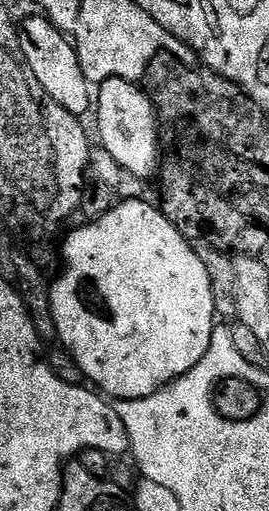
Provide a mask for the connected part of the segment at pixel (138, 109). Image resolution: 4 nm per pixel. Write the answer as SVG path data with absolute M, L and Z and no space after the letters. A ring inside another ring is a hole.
M120 78L105 80L96 92L98 136L101 147L112 154L123 172L149 178L160 168L160 129L150 97L137 83Z

